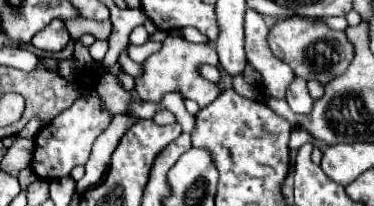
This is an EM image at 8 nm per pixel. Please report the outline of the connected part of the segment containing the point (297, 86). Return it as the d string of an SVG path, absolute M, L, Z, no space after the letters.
M299 76L293 78L289 90L287 90L287 102L291 106L293 112L297 114L307 114L311 110L311 104L313 104L313 98L309 96L307 92L307 86L305 86L305 80L301 80Z

